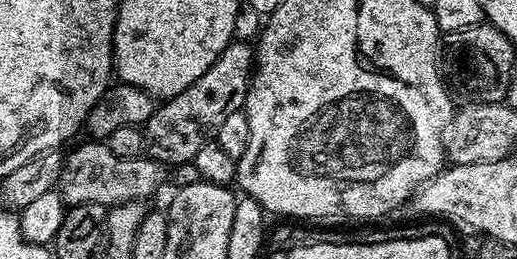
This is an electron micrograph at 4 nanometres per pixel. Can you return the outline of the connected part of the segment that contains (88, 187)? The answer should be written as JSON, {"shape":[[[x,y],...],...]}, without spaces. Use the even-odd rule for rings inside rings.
{"shape":[[[86,140],[83,146],[65,155],[57,189],[62,195],[62,201],[70,206],[100,204],[109,208],[124,202],[142,202],[152,197],[166,178],[162,170],[165,170],[163,163],[149,156],[121,158],[106,147],[105,141]]]}

